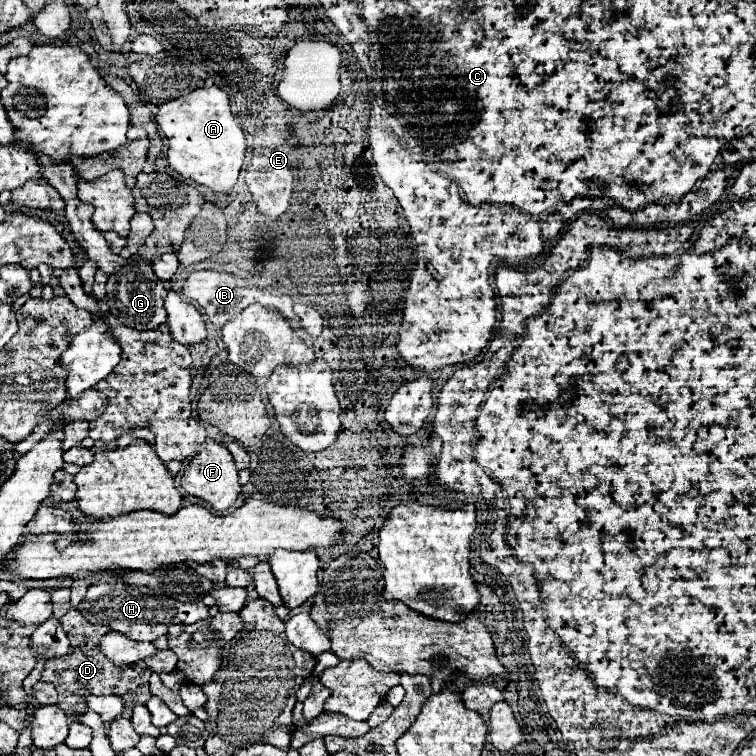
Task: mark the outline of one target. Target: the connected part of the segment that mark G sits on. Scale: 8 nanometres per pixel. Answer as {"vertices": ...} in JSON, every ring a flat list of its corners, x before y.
{"vertices":[[134,259,120,267,120,271,112,273,106,283,106,303,110,309,112,319,118,325,126,327,136,327,140,331,144,329,156,329,158,325,166,323,166,309,164,309,164,299,166,299,166,287,160,279,156,279,152,263,144,259]]}

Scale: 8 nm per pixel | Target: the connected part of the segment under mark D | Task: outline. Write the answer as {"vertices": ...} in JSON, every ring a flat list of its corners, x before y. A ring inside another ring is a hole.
{"vertices":[[70,609,60,619,60,623,62,623,64,631,68,633,70,653,64,655,64,657,48,659,44,663,44,671,42,671,42,679,56,685,56,689,58,689,60,709,64,709,74,719,78,719,78,715,84,715,88,711,86,699,90,695,126,695,126,693,136,693,138,691,138,687,142,685,140,673,132,665,114,665,98,649,100,637,110,631,108,627,90,625,78,609]]}

